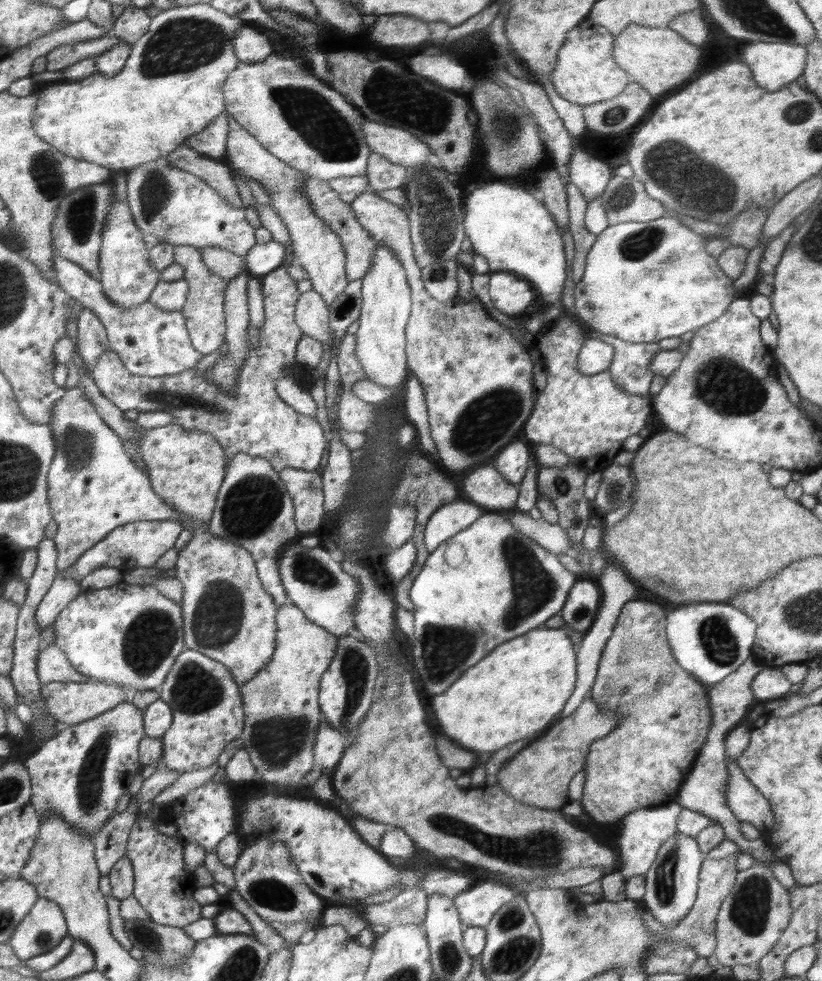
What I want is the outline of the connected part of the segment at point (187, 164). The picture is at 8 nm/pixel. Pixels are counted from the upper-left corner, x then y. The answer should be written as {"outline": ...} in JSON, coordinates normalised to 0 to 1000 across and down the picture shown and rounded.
{"outline":[[[221,147],[204,158],[204,167],[212,167],[214,171],[241,179],[253,190],[265,194],[268,200],[273,200],[273,204],[285,208],[287,212],[297,213],[294,201],[290,199],[290,189],[282,182],[275,166],[255,162]]]}

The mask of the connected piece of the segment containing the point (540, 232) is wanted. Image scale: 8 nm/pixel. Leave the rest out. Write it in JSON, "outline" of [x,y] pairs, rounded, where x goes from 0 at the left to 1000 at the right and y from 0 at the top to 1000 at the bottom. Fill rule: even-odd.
{"outline":[[[608,186],[591,188],[591,190],[577,194],[569,200],[569,204],[564,204],[563,214],[566,215],[564,226],[562,226],[564,236],[573,245],[575,255],[591,263],[595,269],[595,279],[624,278],[655,296],[664,308],[679,310],[684,306],[684,296],[686,296],[686,288],[691,283],[686,246],[684,246],[684,238],[681,238],[679,228],[662,211],[655,197],[642,196],[642,194],[618,188],[608,188]]]}

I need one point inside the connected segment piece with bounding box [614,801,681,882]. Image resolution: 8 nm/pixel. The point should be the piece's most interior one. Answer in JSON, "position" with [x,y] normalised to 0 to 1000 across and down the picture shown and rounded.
{"position":[781,848]}

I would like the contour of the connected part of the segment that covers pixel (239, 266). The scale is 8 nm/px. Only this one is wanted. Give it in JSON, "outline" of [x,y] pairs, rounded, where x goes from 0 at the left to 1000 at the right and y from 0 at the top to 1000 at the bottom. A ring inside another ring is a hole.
{"outline":[[[248,252],[243,255],[246,267],[255,277],[273,283],[275,287],[297,276],[297,263],[268,252]]]}

